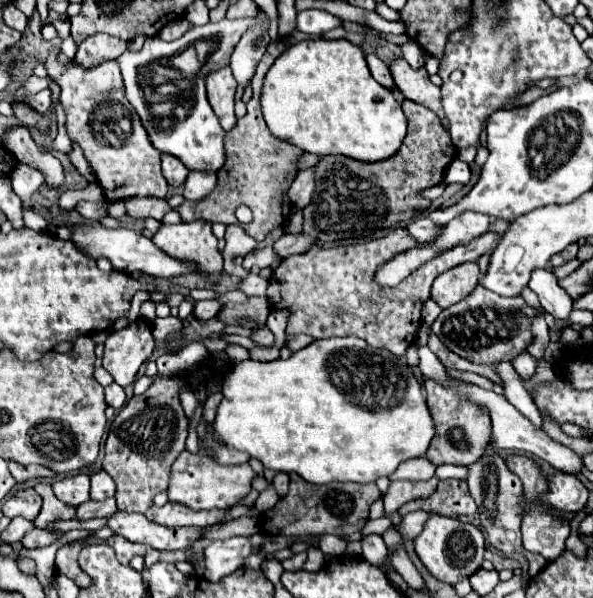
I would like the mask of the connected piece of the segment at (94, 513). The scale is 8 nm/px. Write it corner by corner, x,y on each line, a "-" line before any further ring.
105,499
105,501
85,501
75,507
75,519
85,521
85,519
95,519
95,517
107,517
117,511
115,499

